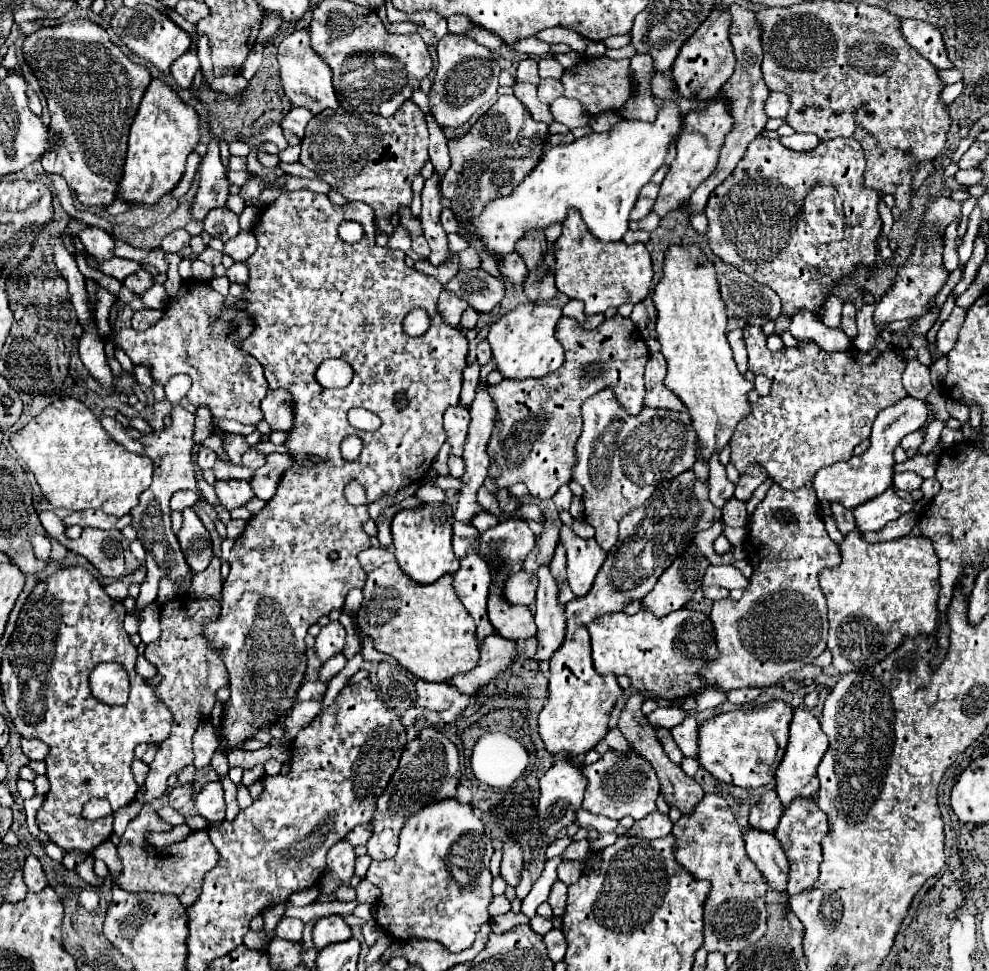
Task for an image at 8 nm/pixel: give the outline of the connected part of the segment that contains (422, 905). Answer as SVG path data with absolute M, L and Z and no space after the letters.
M445 799L445 801L439 801L439 803L431 803L427 807L423 807L419 813L415 813L413 817L409 817L401 829L401 835L399 835L399 849L397 849L397 855L393 859L387 859L387 861L379 861L379 863L371 863L369 869L367 869L367 875L365 879L371 881L373 885L379 887L381 891L381 899L377 903L377 911L375 911L375 919L377 923L383 927L383 931L387 935L391 935L393 939L399 939L399 941L407 941L407 939L433 939L433 941L439 941L443 947L447 947L449 951L457 953L457 951L463 951L467 949L473 941L475 941L475 935L479 931L479 927L483 923L489 921L489 903L493 899L493 893L491 893L491 871L489 871L489 859L493 855L493 841L489 835L485 835L485 827L481 823L479 817L475 817L473 813L473 807L471 805L461 805L457 799Z

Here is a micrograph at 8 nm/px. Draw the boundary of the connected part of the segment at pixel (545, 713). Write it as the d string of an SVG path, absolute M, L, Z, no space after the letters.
M689 469L689 473L681 473L681 477L661 485L641 509L633 509L633 513L627 513L619 521L619 541L607 553L593 589L585 597L575 597L565 605L567 635L563 647L551 657L549 699L537 719L537 731L553 757L565 755L575 759L591 751L607 735L609 713L623 693L613 675L599 677L595 673L587 625L611 611L623 611L623 607L635 599L643 599L653 589L659 575L687 551L693 537L719 519L721 509L709 501L707 483L697 481L695 473Z

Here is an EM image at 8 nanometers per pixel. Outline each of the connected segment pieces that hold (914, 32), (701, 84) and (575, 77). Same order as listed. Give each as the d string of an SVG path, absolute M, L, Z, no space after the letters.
M901 19L901 35L905 37L905 41L911 43L911 47L915 47L937 69L953 67L947 57L947 51L945 51L945 45L937 27L917 21L917 19Z
M713 11L701 25L701 29L697 29L697 33L693 33L693 37L689 37L689 41L685 41L685 45L681 47L681 53L673 63L671 75L683 99L697 101L713 99L723 87L723 83L731 77L735 67L735 55L729 43L729 25L731 25L729 11Z
M609 57L583 59L579 65L565 71L561 83L565 87L565 97L581 101L581 105L589 115L601 115L605 111L619 109L631 95L629 59L621 59L621 61L613 61Z

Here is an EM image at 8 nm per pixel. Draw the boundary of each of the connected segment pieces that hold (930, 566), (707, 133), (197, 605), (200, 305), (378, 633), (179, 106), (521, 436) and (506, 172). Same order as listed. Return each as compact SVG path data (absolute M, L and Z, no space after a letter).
M855 529L843 539L841 555L841 565L823 569L819 577L829 607L827 649L839 673L869 669L907 637L931 635L937 629L939 561L927 537L903 537L871 545Z
M713 99L705 103L703 109L693 111L685 117L685 125L681 127L681 133L677 137L677 157L669 165L669 171L661 183L661 191L653 207L653 211L659 217L665 217L671 211L679 209L691 197L691 193L713 173L719 159L719 151L731 127L733 127L733 119L729 115L725 99Z
M189 593L175 595L171 601L161 605L161 635L157 641L145 647L145 659L157 667L161 683L155 687L157 697L173 713L171 735L159 745L149 773L145 779L145 793L137 793L139 803L147 803L155 797L161 797L167 791L169 775L177 775L183 767L193 763L191 737L201 721L211 715L215 707L215 693L219 687L227 685L227 669L215 649L209 649L207 641L201 637L201 627L205 621L217 619L219 599L217 597L193 597Z
M185 281L181 285L179 293L173 299L169 299L169 303L163 311L163 317L155 325L151 325L145 331L119 329L119 331L113 331L109 335L109 339L113 341L115 347L123 349L129 355L133 365L147 365L151 369L151 377L155 383L165 385L169 377L187 373L193 379L193 387L187 393L187 401L191 405L195 405L195 407L207 405L213 417L235 419L245 425L255 425L257 421L263 419L259 403L265 397L269 387L267 387L261 363L257 363L255 357L251 357L251 355L243 355L237 347L237 343L246 339L254 331L255 324L248 315L239 313L235 307L231 307L231 309L221 309L221 307L223 307L223 297L221 297L221 293L213 291L211 285Z
M385 563L367 575L357 621L361 631L373 639L377 651L393 655L419 679L441 683L477 665L475 621L455 595L451 575L441 577L433 585L419 585L397 563Z
M153 79L143 95L139 111L129 131L127 157L123 167L121 185L117 187L117 199L127 205L151 207L165 193L169 193L185 171L187 155L199 143L199 117L189 109L179 95L159 79Z
M617 313L611 319L605 319L597 329L587 331L571 317L563 317L557 325L557 341L565 349L565 363L561 365L561 369L539 379L503 379L499 385L489 385L489 395L493 397L497 409L493 435L487 443L487 453L491 457L489 477L495 481L497 487L505 489L515 483L525 483L529 493L539 501L553 497L561 485L567 485L571 481L573 465L577 461L575 443L583 429L581 405L587 397L595 395L601 389L611 389L625 409L635 409L633 415L641 413L645 399L643 371L649 359L649 349L631 319Z
M499 97L465 137L449 141L451 167L441 181L441 193L451 201L451 209L463 219L469 219L479 215L489 201L509 195L529 169L537 165L549 135L549 127L533 121L517 97Z

